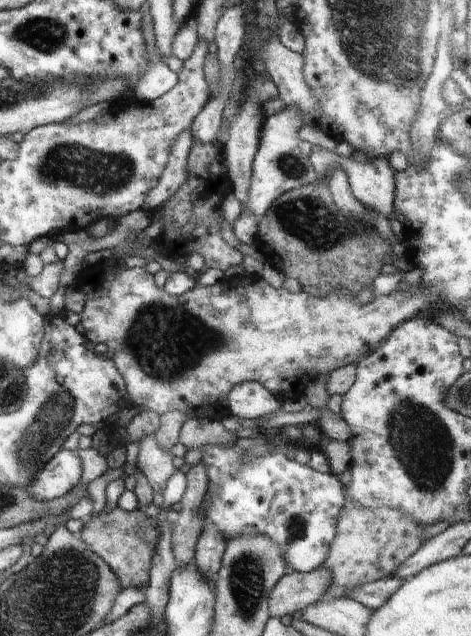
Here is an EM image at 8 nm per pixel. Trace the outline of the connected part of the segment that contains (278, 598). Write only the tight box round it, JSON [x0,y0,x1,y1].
[269,567,332,617]

